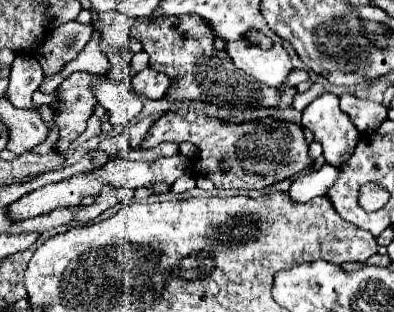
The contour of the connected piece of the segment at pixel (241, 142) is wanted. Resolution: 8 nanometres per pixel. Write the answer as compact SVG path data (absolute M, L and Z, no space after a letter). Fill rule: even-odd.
M187 110L185 114L179 112L167 112L163 114L149 130L149 136L141 142L141 148L153 148L161 142L193 142L195 146L199 146L201 156L199 160L195 160L193 170L197 174L207 176L217 188L241 188L241 190L261 190L265 186L277 184L285 178L291 178L303 170L313 168L313 158L309 156L309 144L303 136L303 128L291 122L283 122L283 120L273 120L273 118L265 118L259 122L247 122L247 124L225 124L225 122L217 122L205 116L205 112L199 110ZM221 164L227 164L227 170L221 170Z

